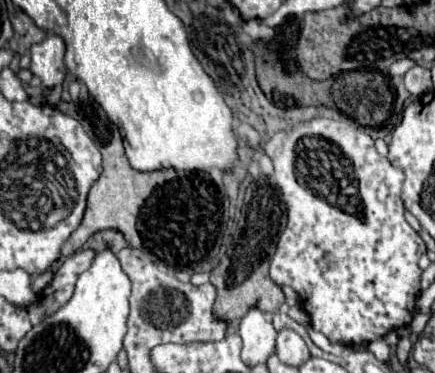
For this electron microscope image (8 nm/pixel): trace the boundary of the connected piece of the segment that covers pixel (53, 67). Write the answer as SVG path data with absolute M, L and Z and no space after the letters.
M50 33L44 41L30 47L30 71L42 79L44 87L56 87L64 81L64 49L64 41L54 33Z

